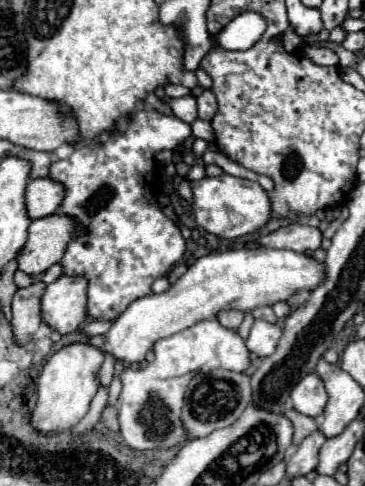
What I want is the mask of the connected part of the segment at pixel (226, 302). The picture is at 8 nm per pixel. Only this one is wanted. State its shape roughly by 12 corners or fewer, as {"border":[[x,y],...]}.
{"border":[[289,249],[197,259],[133,301],[103,349],[139,363],[221,309],[315,291],[325,263]]}

